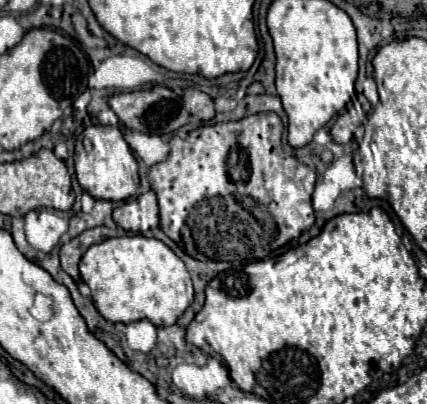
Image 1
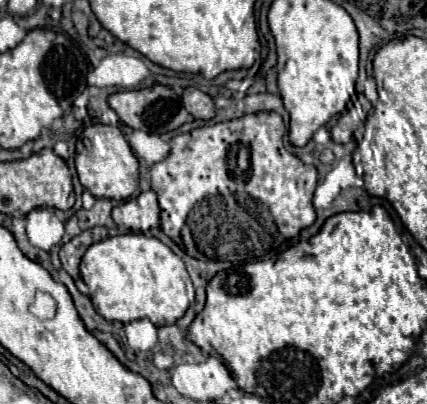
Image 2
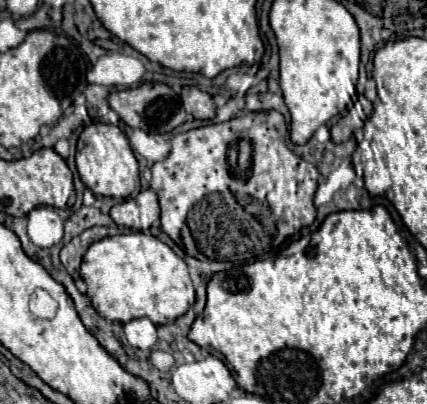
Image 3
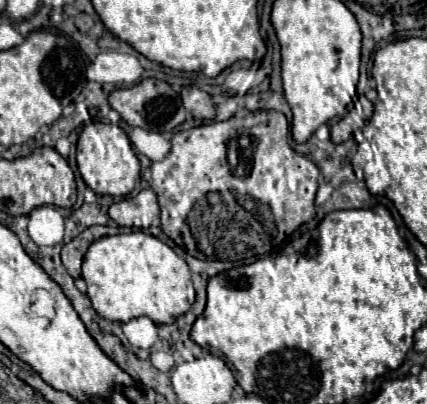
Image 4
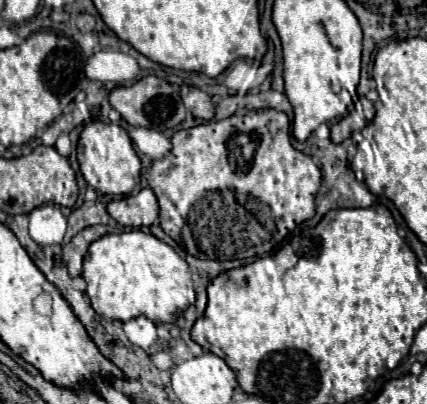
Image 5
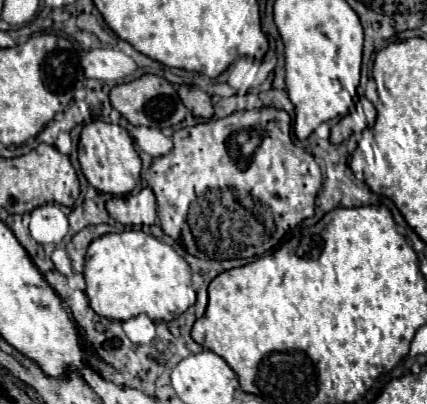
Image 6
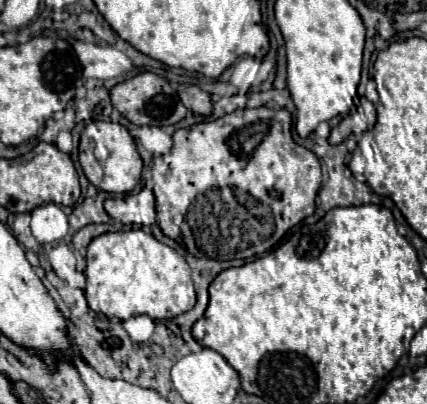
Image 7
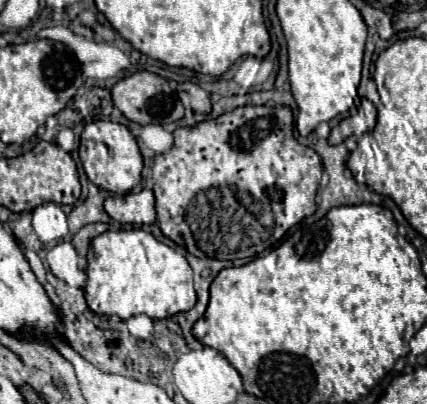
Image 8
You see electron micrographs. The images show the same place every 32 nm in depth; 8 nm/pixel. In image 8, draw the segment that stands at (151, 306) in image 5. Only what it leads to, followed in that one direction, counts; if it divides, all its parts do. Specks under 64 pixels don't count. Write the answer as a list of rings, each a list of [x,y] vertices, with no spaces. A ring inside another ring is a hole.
[[[118,230],[96,236],[88,248],[86,276],[86,302],[96,314],[102,312],[122,320],[146,314],[152,320],[164,320],[196,304],[192,268],[184,255],[144,230]]]

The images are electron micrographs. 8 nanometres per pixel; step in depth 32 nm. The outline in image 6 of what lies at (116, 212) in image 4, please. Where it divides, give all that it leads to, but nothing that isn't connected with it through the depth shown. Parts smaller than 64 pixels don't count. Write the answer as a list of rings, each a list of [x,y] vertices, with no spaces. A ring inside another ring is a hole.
[[[150,188],[138,194],[112,198],[106,202],[108,214],[124,226],[152,226],[156,222],[156,198]]]

